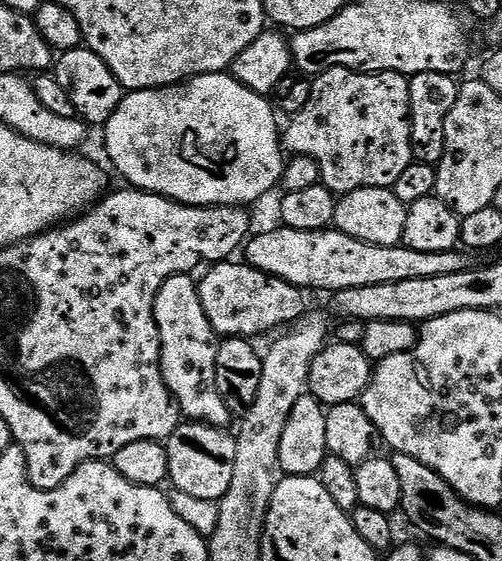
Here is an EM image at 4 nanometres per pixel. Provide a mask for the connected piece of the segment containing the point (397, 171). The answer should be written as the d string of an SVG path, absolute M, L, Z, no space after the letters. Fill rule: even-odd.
M330 69L319 73L313 78L314 90L310 98L305 98L301 109L293 114L290 126L284 129L284 149L287 154L300 157L311 157L318 164L318 175L321 184L325 185L335 195L355 193L361 189L390 189L404 175L404 171L412 163L412 146L410 144L410 96L408 95L409 80L401 73L353 73L351 69Z

